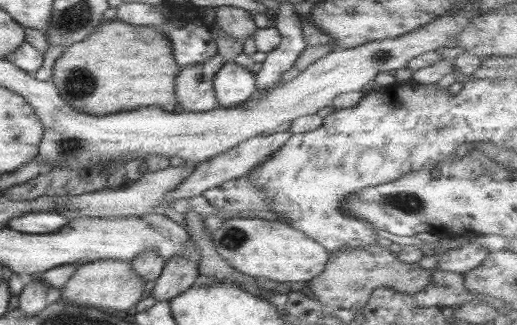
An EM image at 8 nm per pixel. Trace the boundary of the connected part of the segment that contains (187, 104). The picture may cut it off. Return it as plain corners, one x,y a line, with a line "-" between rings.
217,54
202,64
178,69
174,79
174,97
182,110
204,112
217,108
212,77
224,63
224,59

